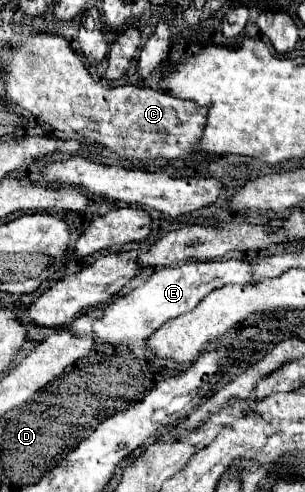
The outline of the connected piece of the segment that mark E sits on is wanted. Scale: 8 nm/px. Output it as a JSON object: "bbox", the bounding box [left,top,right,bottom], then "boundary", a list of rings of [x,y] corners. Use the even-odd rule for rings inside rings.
{"bbox":[95,260,249,346],"boundary":[[[217,260],[217,262],[189,262],[179,268],[161,268],[149,276],[145,284],[135,288],[131,294],[117,298],[113,304],[103,308],[103,318],[95,320],[95,344],[97,346],[119,346],[119,344],[143,344],[169,318],[177,318],[191,312],[211,290],[225,284],[247,284],[249,266],[241,260]]]}

